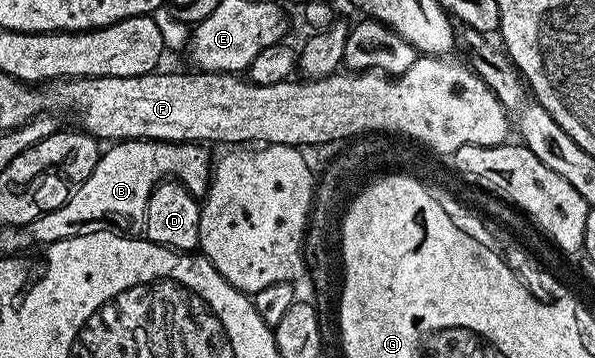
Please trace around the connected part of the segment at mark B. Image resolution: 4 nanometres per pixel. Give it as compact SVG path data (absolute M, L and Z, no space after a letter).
M119 141L110 144L102 152L101 158L95 163L95 171L91 171L89 178L72 193L55 211L47 211L30 225L24 226L23 233L29 241L38 241L41 247L47 247L56 241L74 237L80 233L92 230L94 227L108 227L114 231L133 231L145 220L148 199L158 184L166 179L177 181L197 199L204 198L209 190L211 176L211 157L204 144L178 143L175 141Z

